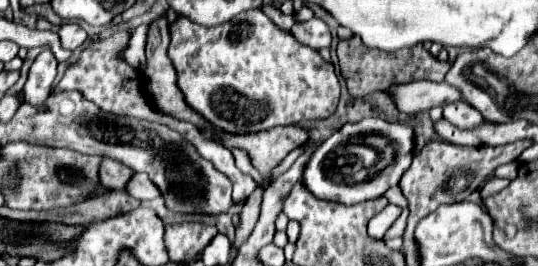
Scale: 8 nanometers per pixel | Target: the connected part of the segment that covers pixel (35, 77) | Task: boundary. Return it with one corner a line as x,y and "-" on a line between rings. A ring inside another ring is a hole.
44,48
36,56
36,60
30,66
28,82
24,86
24,100
26,102
30,102
32,106
40,106
48,98
52,84
56,80
56,66
58,66
58,62
56,62
50,48

